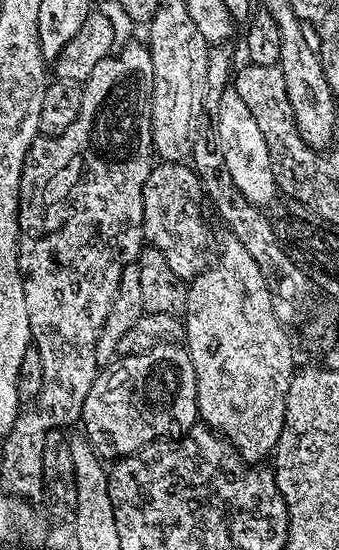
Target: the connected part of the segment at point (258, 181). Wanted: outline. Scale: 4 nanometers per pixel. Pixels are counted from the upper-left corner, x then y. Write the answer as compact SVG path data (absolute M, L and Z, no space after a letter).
M226 88L218 102L216 141L222 150L224 164L232 175L232 184L236 184L236 188L248 196L253 206L269 207L275 201L279 189L274 182L275 172L268 152L268 140L264 140L264 132L260 132L252 112L248 112L248 104L244 104L244 100L240 100L240 96L230 88Z

